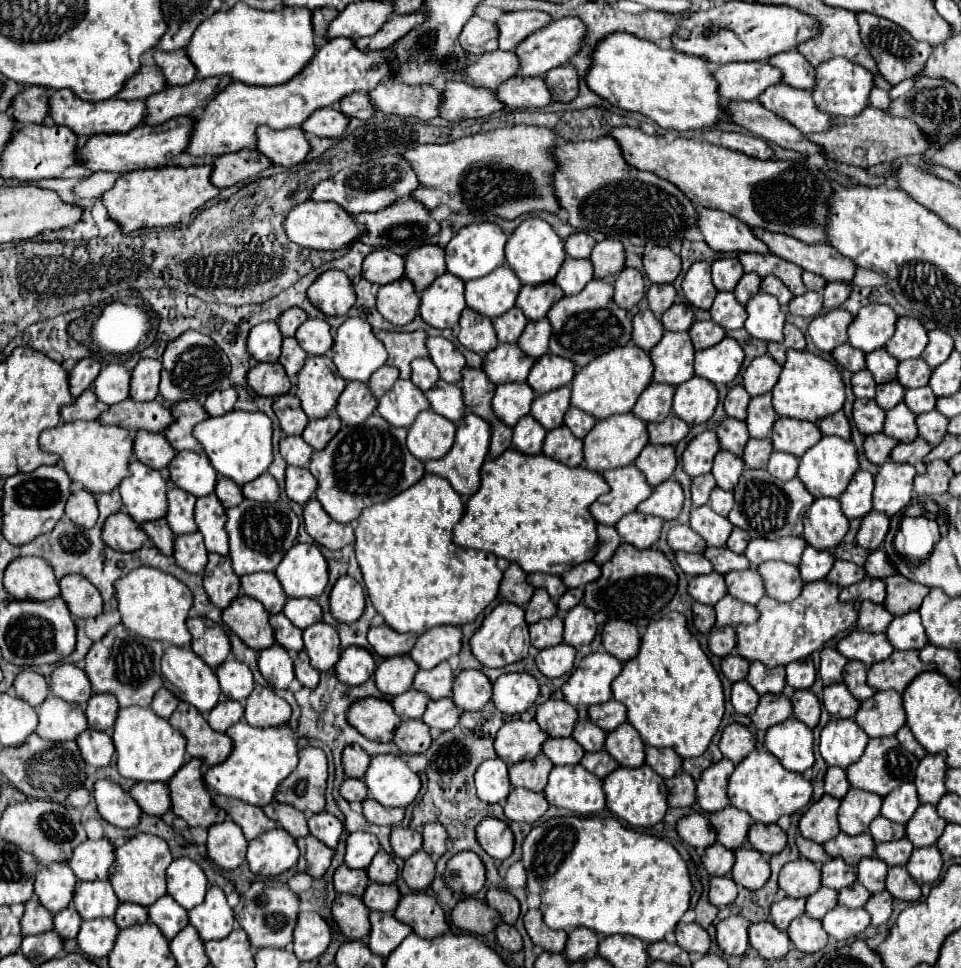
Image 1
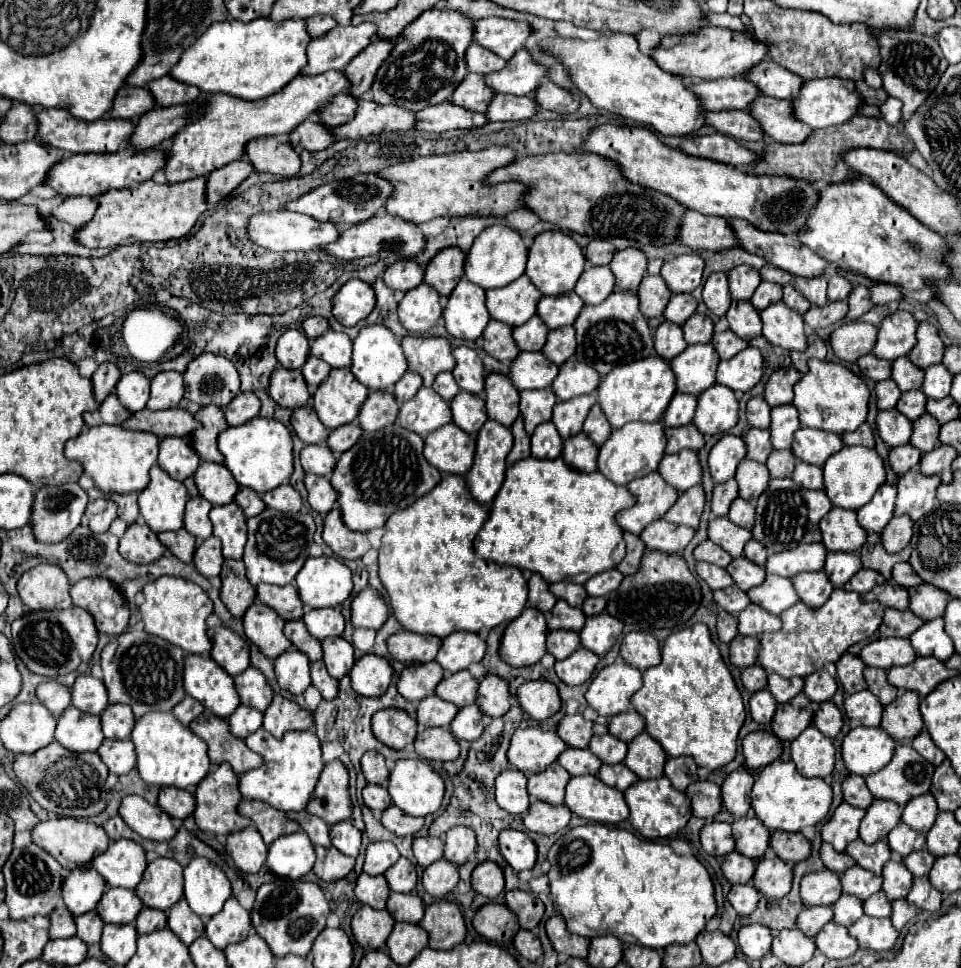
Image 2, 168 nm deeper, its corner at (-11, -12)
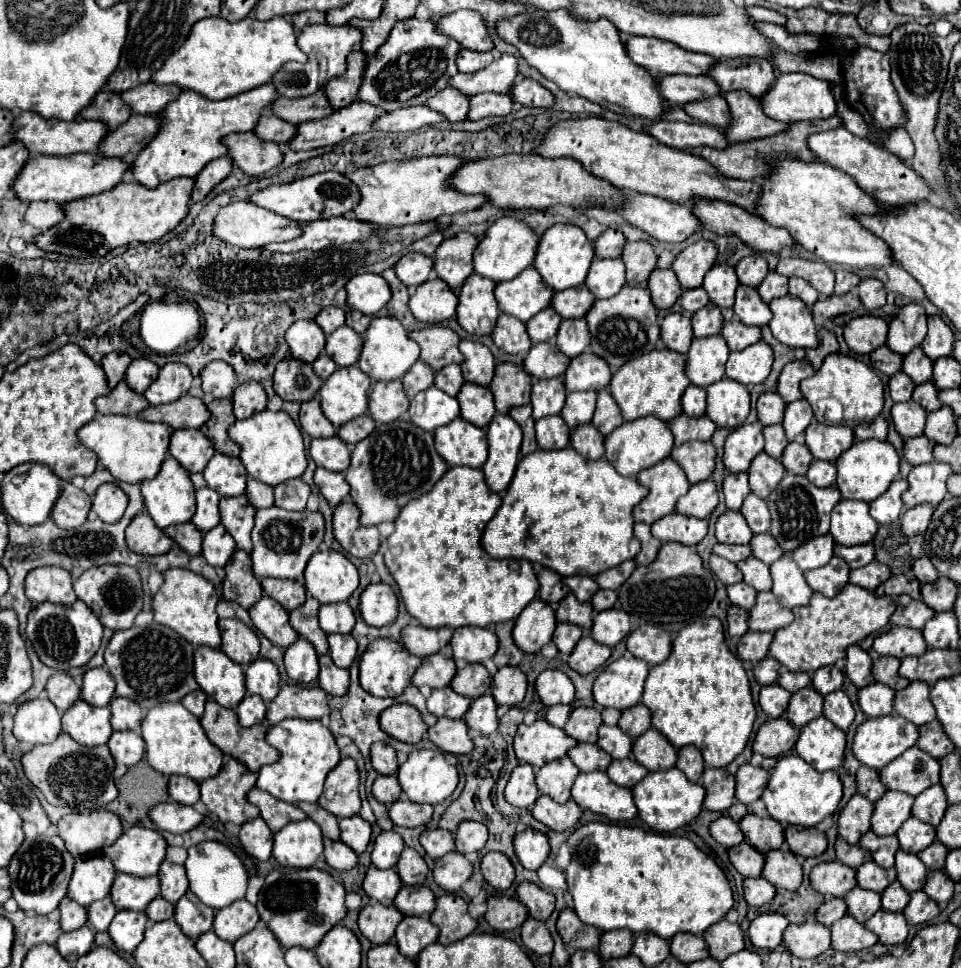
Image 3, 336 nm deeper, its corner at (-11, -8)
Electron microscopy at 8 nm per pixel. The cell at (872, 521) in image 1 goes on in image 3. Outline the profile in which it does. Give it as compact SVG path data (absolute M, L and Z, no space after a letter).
M916 505L908 511L902 513L902 519L900 519L900 531L904 537L914 537L914 535L920 535L926 531L928 523L930 523L930 517L932 517L932 511L934 507L932 505Z

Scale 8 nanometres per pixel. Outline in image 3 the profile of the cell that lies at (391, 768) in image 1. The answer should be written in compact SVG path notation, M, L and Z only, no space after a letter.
M416 749L398 767L402 791L414 803L442 803L458 785L456 765L436 749Z

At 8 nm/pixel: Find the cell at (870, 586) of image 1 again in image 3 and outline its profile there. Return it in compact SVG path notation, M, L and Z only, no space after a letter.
M892 575L888 581L884 581L876 589L876 595L888 595L888 597L910 595L912 599L920 599L920 583L916 579L908 579L904 575Z

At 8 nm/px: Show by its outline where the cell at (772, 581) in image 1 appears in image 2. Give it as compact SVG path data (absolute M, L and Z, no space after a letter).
M814 571L814 573L798 573L792 577L792 583L800 595L800 601L808 607L820 607L828 601L830 593L834 591L834 585L830 583L826 571Z

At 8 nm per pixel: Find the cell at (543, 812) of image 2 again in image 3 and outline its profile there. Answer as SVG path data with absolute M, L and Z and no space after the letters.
M542 795L536 799L532 815L534 815L534 819L538 819L540 823L544 823L546 827L550 827L554 831L566 831L576 825L576 821L582 815L582 809L572 799L564 805L560 805L560 803L552 801L548 795Z

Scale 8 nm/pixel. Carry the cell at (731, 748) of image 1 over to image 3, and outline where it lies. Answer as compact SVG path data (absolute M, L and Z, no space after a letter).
M768 719L756 733L752 743L752 751L762 757L780 757L788 749L794 747L798 739L798 729L790 725L786 719Z

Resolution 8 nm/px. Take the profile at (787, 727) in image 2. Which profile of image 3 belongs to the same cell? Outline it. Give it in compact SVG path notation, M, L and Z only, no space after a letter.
M804 687L800 691L796 691L790 697L788 709L784 713L784 717L794 725L794 727L804 727L808 721L816 719L822 715L822 701L824 697L820 693L816 693L812 687Z

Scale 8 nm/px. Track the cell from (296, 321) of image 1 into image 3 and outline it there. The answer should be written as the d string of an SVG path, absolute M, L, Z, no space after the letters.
M324 307L314 321L326 335L330 335L334 329L344 325L344 311L338 307Z

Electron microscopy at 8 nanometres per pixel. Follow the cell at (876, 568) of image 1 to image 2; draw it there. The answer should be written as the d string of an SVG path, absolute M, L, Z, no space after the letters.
M898 563L892 571L892 577L898 585L904 585L904 587L916 587L916 585L922 585L924 581L916 575L916 571L912 569L910 563Z

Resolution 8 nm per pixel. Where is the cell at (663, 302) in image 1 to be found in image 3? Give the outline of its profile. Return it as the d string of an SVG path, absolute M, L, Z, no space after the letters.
M696 287L696 289L686 289L680 297L680 307L682 311L686 313L694 313L698 309L702 309L704 305L708 303L708 295L702 287Z

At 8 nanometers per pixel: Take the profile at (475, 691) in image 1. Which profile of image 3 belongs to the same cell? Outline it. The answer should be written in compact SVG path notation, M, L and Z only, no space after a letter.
M502 667L492 677L490 693L492 697L496 697L496 705L518 705L526 695L526 675L518 667Z

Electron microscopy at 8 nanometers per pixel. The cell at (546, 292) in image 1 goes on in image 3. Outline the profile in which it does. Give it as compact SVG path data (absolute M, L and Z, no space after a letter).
M580 285L554 293L550 307L556 309L556 313L560 313L562 319L580 319L590 311L592 303L594 303L592 293L584 285Z

